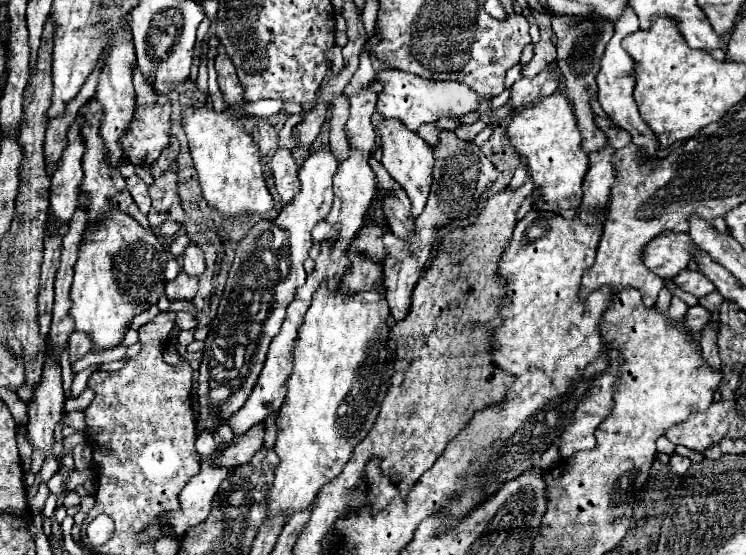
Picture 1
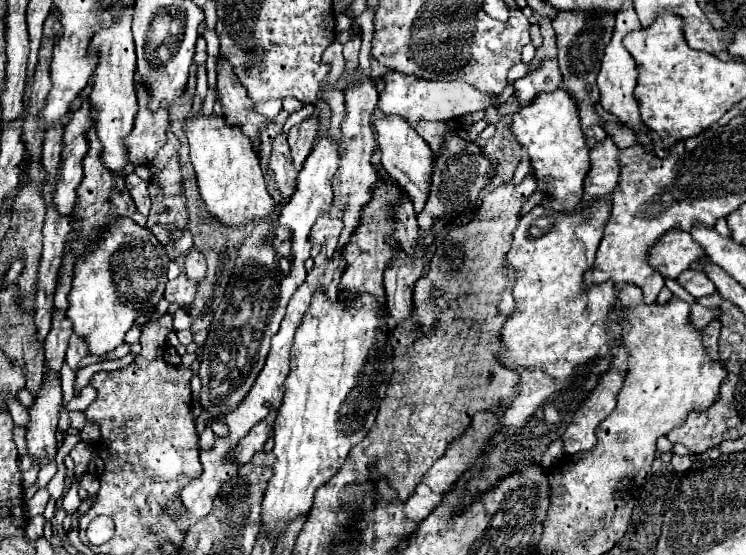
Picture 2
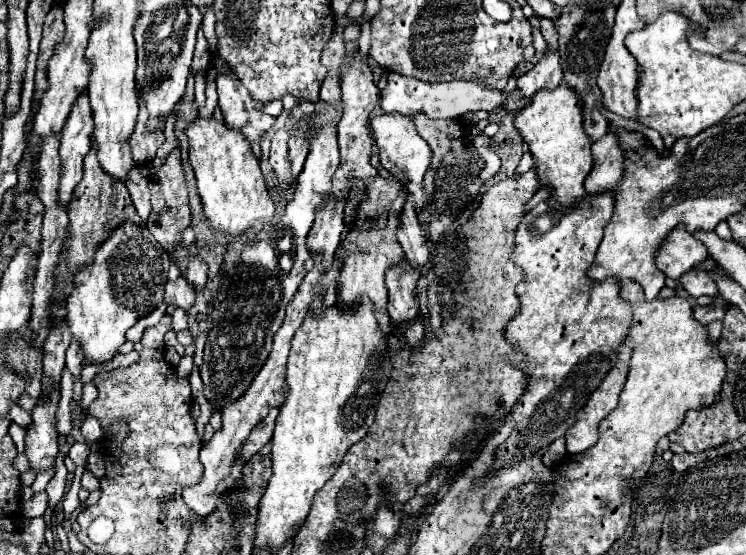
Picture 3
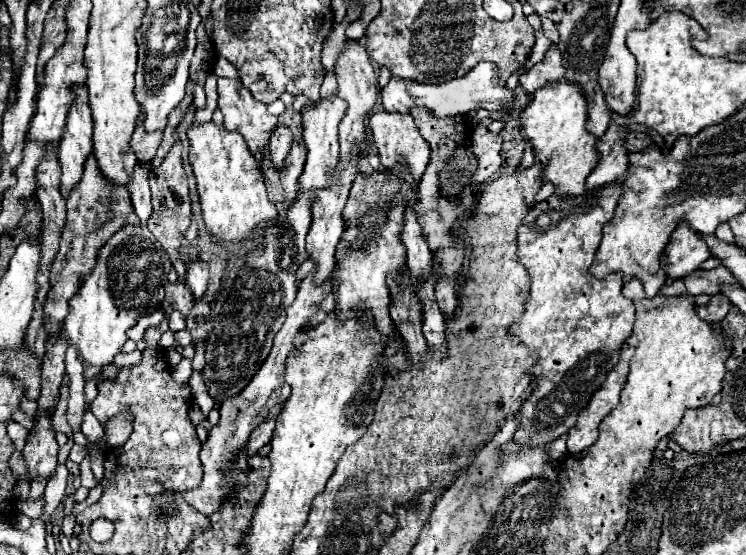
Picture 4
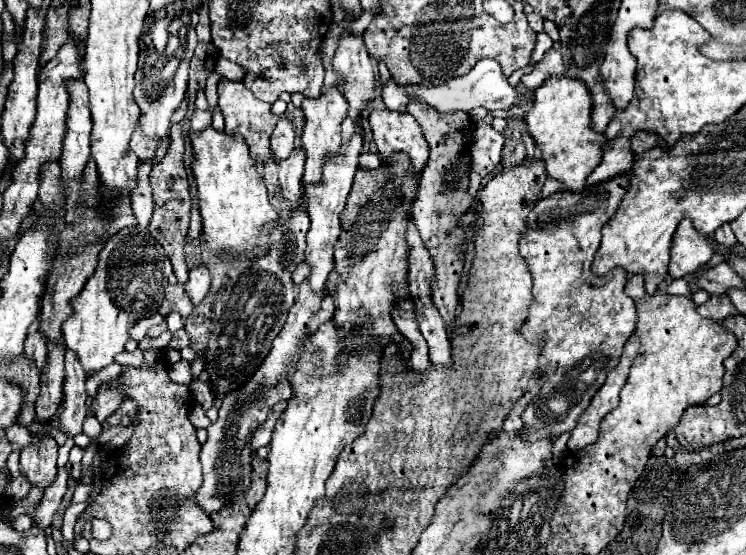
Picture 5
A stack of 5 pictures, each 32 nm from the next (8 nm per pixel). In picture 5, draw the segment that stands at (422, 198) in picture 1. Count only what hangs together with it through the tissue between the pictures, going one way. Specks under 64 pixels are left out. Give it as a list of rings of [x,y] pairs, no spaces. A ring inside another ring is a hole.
[[[386,108],[372,110],[370,128],[384,162],[390,162],[396,152],[404,152],[410,156],[416,174],[424,170],[424,164],[428,162],[428,144],[412,114],[392,112]]]

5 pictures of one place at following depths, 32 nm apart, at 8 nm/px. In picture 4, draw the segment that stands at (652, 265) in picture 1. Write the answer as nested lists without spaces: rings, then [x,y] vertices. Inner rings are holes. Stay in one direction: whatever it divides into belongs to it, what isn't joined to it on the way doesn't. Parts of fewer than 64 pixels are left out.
[[[680,222],[670,236],[668,252],[664,252],[664,256],[666,256],[664,266],[666,266],[668,278],[678,280],[694,272],[712,254],[706,242],[696,232],[692,232],[686,222]]]

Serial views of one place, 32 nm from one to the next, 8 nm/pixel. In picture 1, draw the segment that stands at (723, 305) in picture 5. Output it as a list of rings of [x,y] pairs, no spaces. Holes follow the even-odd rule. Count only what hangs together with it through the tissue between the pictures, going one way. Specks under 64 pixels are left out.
[[[698,304],[698,306],[688,308],[682,328],[688,328],[690,332],[700,332],[708,320],[710,320],[710,312]]]

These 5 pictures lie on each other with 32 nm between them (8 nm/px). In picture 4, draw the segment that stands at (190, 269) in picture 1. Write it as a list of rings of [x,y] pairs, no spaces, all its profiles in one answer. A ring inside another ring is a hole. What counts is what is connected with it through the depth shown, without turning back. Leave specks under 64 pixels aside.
[[[202,260],[190,262],[186,270],[186,286],[192,290],[196,298],[200,298],[208,288],[208,264]]]

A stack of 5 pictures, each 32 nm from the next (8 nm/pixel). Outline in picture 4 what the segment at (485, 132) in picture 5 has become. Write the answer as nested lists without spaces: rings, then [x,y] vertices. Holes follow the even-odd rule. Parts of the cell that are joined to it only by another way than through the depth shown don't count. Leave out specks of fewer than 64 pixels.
[[[476,126],[472,134],[472,150],[478,158],[478,170],[474,174],[476,186],[488,182],[502,166],[500,158],[502,138],[498,134],[492,134],[486,130],[486,126]]]

